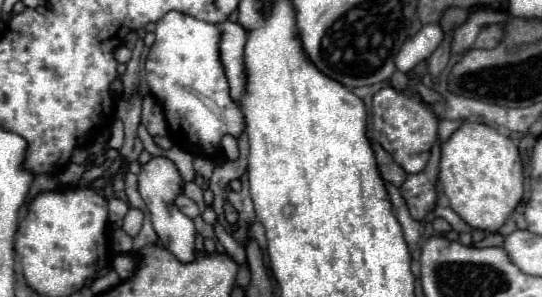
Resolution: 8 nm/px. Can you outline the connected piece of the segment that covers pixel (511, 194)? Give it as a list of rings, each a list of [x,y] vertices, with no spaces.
[[[464,123],[442,145],[440,185],[450,201],[450,207],[472,229],[498,233],[522,199],[522,181],[522,161],[516,143],[510,137],[500,135],[494,127]]]

